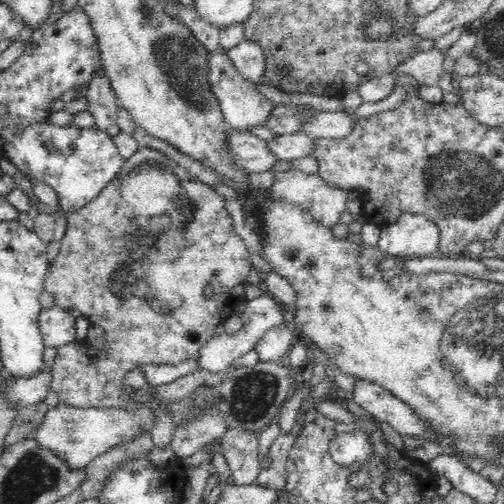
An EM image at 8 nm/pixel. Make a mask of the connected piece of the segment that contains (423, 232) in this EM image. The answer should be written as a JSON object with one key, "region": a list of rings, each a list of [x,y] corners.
{"region":[[[406,213],[394,224],[381,228],[374,252],[379,256],[412,258],[439,254],[439,248],[438,225],[427,216]]]}

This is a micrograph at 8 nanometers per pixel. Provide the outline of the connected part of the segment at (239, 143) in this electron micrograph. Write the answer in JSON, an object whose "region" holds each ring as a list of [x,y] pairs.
{"region":[[[229,126],[230,147],[238,159],[238,165],[242,165],[248,172],[266,172],[272,170],[280,158],[270,149],[268,141],[252,136],[250,133],[238,133]]]}

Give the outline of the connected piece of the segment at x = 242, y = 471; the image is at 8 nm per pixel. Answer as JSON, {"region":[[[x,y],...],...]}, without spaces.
{"region":[[[232,428],[209,444],[210,456],[220,454],[226,459],[234,484],[256,484],[261,464],[257,457],[259,439],[254,433]]]}

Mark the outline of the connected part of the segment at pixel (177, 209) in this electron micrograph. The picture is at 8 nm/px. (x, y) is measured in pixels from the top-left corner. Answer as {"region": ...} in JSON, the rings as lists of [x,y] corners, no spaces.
{"region":[[[140,146],[140,150],[122,164],[117,178],[109,182],[105,190],[84,209],[77,210],[74,214],[67,215],[67,228],[61,239],[60,254],[51,261],[48,274],[45,278],[45,290],[54,295],[55,305],[62,310],[78,310],[80,314],[94,325],[100,325],[105,331],[106,342],[101,349],[90,346],[80,341],[72,342],[56,348],[54,364],[52,367],[52,388],[56,392],[60,402],[74,408],[103,409],[110,407],[122,407],[123,409],[138,409],[139,404],[134,403],[125,392],[122,392],[124,375],[136,366],[148,363],[153,365],[174,366],[181,362],[196,358],[201,348],[214,338],[214,329],[218,324],[223,324],[228,316],[232,316],[236,308],[246,300],[246,286],[248,274],[252,272],[251,255],[245,242],[233,231],[229,214],[224,209],[226,198],[217,194],[212,186],[195,179],[184,167],[175,163],[162,152]]]}

